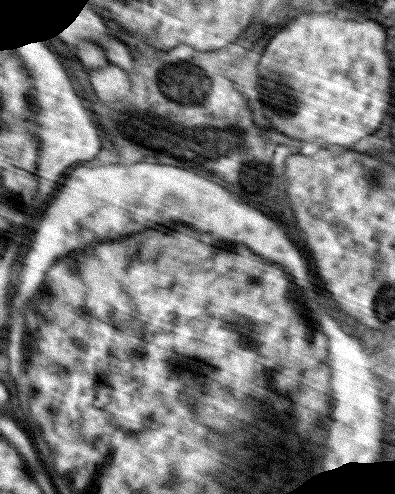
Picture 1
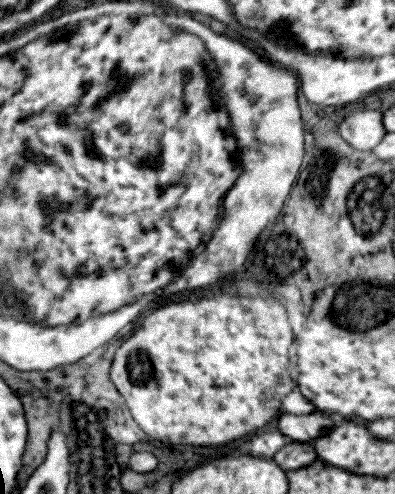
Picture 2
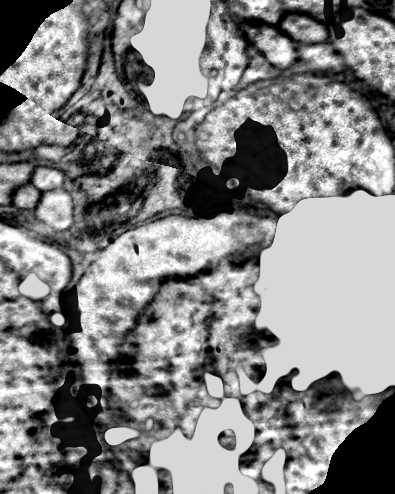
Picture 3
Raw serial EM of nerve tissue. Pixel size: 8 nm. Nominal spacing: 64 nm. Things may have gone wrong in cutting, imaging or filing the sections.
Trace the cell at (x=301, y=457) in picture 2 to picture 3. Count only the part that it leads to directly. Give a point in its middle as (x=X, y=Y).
(x=304, y=28)

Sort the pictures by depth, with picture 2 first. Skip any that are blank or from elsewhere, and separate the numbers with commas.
2, 3, 1

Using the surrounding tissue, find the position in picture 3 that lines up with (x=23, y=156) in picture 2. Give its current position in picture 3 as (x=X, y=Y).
(x=305, y=450)

